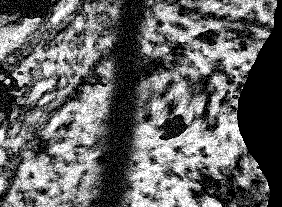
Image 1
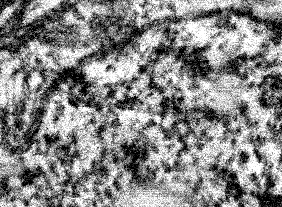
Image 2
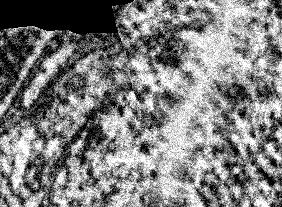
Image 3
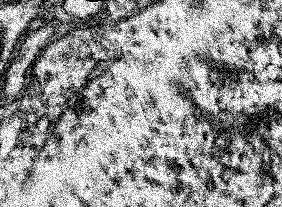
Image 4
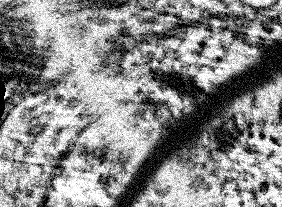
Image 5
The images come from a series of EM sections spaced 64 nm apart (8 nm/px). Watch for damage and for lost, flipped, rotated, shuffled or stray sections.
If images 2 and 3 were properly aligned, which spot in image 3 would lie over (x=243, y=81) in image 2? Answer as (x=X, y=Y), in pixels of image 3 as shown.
(x=264, y=64)

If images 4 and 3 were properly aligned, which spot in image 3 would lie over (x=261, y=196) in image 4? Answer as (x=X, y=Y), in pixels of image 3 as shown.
(x=261, y=206)

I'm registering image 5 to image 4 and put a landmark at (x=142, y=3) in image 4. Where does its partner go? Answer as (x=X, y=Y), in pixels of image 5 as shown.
(x=183, y=22)

